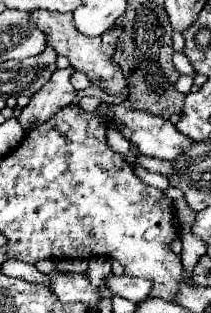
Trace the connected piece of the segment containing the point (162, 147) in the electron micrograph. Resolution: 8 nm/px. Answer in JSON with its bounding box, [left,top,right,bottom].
[113,103,193,161]

